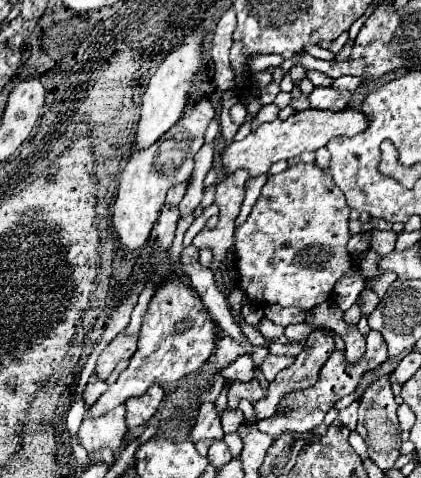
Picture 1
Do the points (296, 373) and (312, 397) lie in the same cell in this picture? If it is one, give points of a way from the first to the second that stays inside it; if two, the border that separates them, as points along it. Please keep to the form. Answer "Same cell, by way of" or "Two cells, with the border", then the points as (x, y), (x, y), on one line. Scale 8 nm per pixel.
Two cells, with the border (256, 420), (271, 417), (276, 412), (280, 401), (290, 393), (311, 387), (318, 380), (318, 373), (322, 365), (328, 360), (332, 351), (335, 351)

